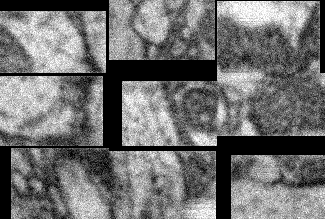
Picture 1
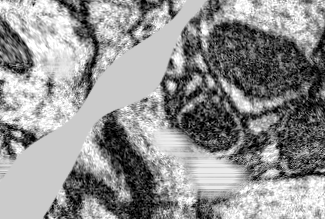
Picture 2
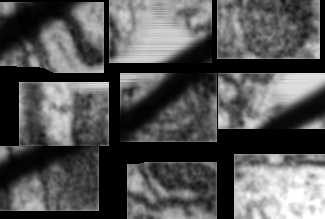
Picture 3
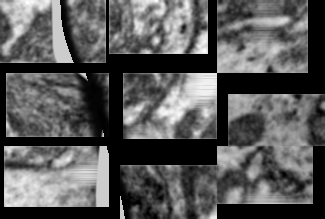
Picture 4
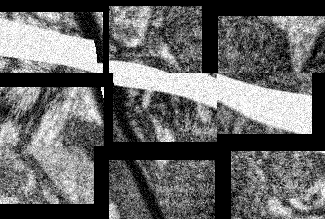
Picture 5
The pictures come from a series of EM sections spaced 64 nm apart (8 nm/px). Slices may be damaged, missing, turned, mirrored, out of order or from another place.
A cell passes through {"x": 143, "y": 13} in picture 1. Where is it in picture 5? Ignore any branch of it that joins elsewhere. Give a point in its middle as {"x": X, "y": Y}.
{"x": 128, "y": 28}

